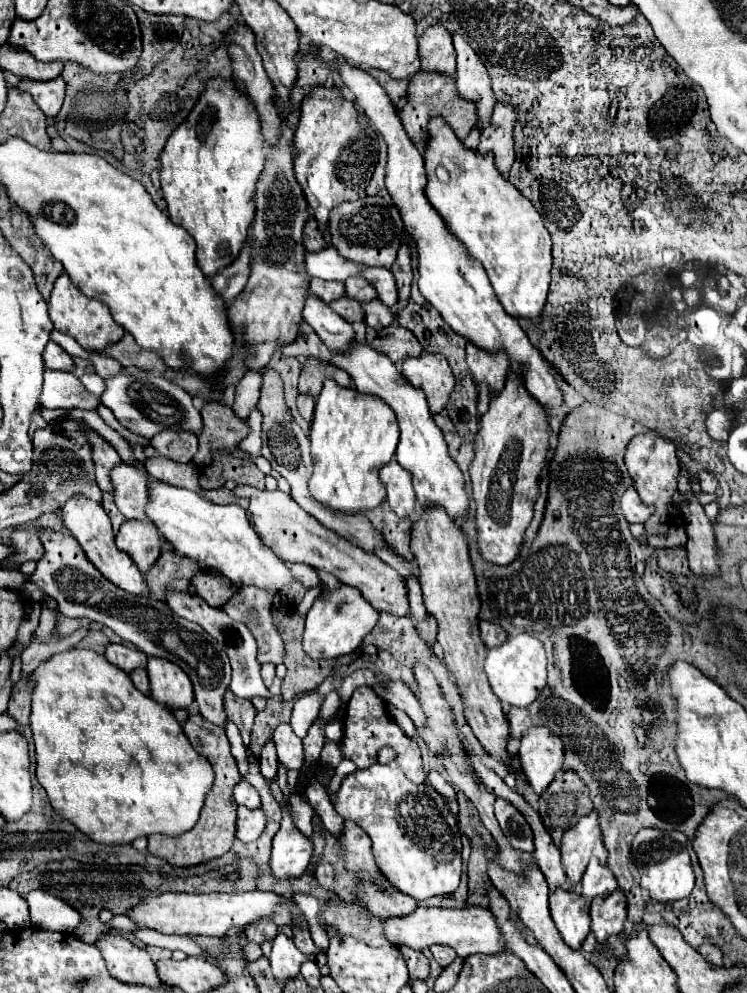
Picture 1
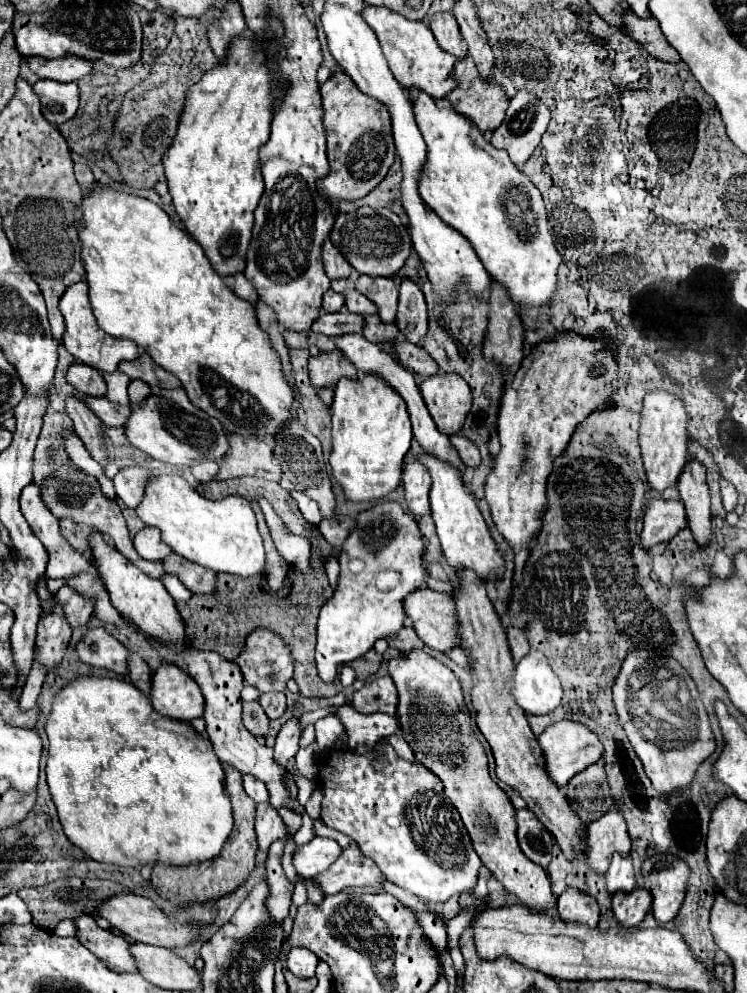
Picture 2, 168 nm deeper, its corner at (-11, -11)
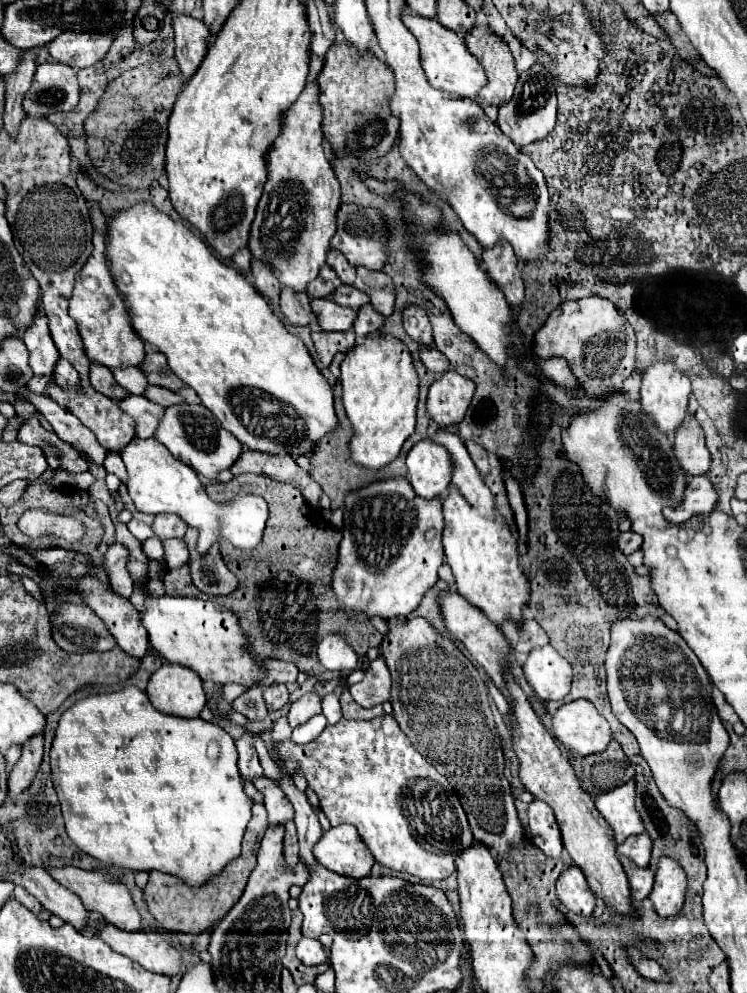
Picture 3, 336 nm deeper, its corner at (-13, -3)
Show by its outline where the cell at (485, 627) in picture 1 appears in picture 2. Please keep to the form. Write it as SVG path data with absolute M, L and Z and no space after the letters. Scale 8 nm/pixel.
M515 626L507 628L507 636L509 636L509 646L511 646L511 652L513 652L513 660L519 662L531 650L531 646L527 642L527 636L525 636L523 630L519 630Z

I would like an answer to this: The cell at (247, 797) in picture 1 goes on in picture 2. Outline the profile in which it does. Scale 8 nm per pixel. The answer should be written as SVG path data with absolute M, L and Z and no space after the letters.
M243 774L243 788L249 794L249 798L253 798L253 802L267 802L269 800L267 788L259 778L251 778L249 774Z

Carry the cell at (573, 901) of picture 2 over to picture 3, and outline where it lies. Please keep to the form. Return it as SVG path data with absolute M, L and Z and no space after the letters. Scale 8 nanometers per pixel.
M577 866L567 868L557 880L557 898L563 906L579 916L591 916L595 910L595 894L591 892L583 872Z

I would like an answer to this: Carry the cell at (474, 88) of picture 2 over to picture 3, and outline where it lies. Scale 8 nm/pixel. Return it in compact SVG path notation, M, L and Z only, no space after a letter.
M475 26L465 34L465 44L487 74L487 84L479 92L477 102L481 106L501 106L509 102L517 84L517 70L507 44L503 44L489 26Z

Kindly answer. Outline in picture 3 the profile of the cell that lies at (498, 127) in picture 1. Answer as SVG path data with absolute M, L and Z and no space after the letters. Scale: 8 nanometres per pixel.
M533 64L529 70L519 74L519 82L515 86L515 94L507 104L499 106L497 126L519 146L527 146L535 140L545 138L557 122L557 94L553 86L553 76L541 66Z

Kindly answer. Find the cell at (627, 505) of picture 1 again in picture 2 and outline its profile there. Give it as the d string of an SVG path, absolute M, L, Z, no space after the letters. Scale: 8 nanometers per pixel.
M651 500L643 518L641 546L649 550L655 544L669 542L683 528L687 528L687 516L681 500Z

